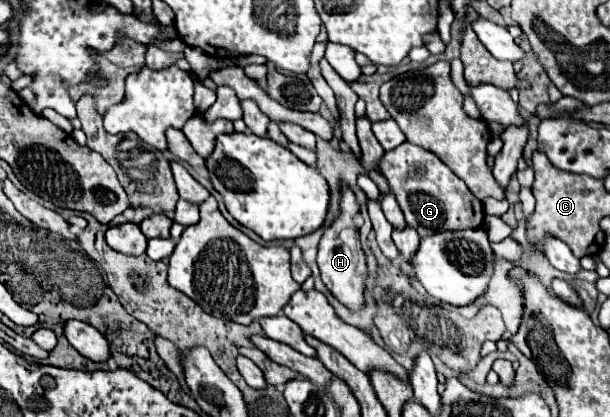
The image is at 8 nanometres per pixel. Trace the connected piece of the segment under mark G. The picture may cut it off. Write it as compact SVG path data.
M404 142L398 148L384 152L378 170L388 180L408 226L416 228L422 238L442 230L466 230L482 226L482 202L472 192L468 192L464 180L460 180L448 166L444 166L436 154Z

